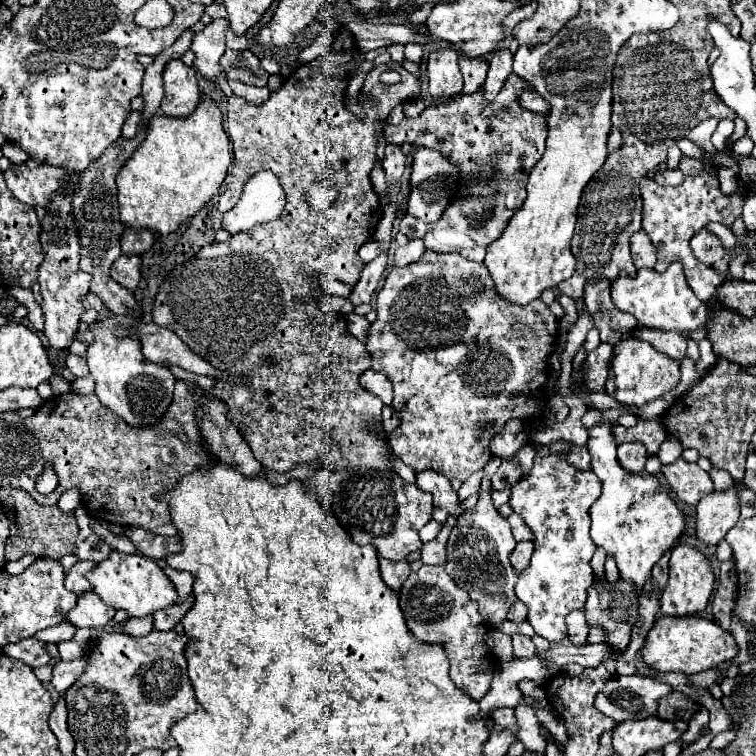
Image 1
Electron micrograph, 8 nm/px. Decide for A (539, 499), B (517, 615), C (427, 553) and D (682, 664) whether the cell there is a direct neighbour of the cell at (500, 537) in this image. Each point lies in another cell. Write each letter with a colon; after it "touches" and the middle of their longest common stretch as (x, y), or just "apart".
A: touches (514, 587)
B: touches (509, 609)
C: touches (445, 546)
D: apart

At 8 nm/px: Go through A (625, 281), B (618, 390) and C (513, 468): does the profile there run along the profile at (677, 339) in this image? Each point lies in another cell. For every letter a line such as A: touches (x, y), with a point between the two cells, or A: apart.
A: touches (661, 330)
B: touches (656, 349)
C: apart

